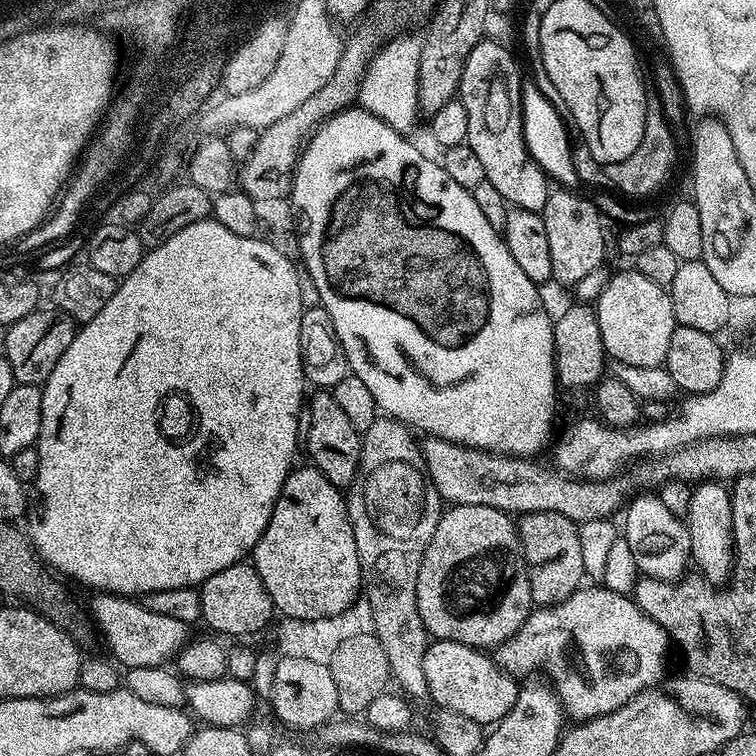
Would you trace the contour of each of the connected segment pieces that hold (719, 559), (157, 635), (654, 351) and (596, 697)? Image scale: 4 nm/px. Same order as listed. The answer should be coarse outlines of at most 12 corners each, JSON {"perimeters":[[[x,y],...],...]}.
{"perimeters":[[[719,481],[692,488],[689,555],[717,586],[735,559],[733,506]],[[94,596],[92,620],[125,669],[167,665],[189,625],[139,599]],[[629,270],[595,300],[605,353],[659,368],[678,327],[668,289]],[[581,586],[499,645],[544,668],[579,722],[665,675],[667,632],[631,595]]]}

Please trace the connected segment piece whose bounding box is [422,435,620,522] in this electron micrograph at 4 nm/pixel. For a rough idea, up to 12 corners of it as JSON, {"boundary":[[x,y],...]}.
{"boundary":[[429,435],[441,501],[607,517],[616,482]]}

